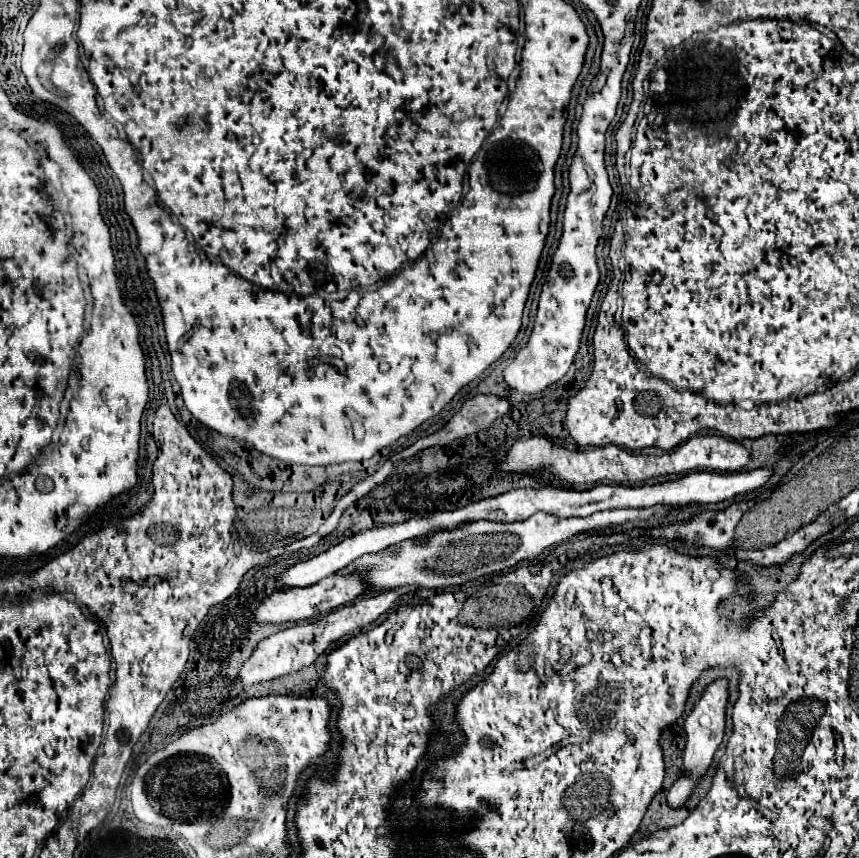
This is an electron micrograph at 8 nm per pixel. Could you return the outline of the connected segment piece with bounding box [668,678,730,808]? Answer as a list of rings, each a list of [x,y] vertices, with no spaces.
[[[716,678],[710,686],[706,686],[702,698],[694,704],[690,716],[684,722],[684,730],[686,730],[686,748],[684,748],[684,768],[688,774],[684,774],[680,780],[676,780],[676,784],[670,788],[668,792],[668,804],[670,806],[682,806],[686,802],[686,798],[692,794],[694,786],[698,784],[698,780],[706,774],[714,752],[718,750],[722,738],[724,738],[724,720],[726,720],[726,704],[728,704],[728,690],[730,690],[730,682],[726,678]]]

